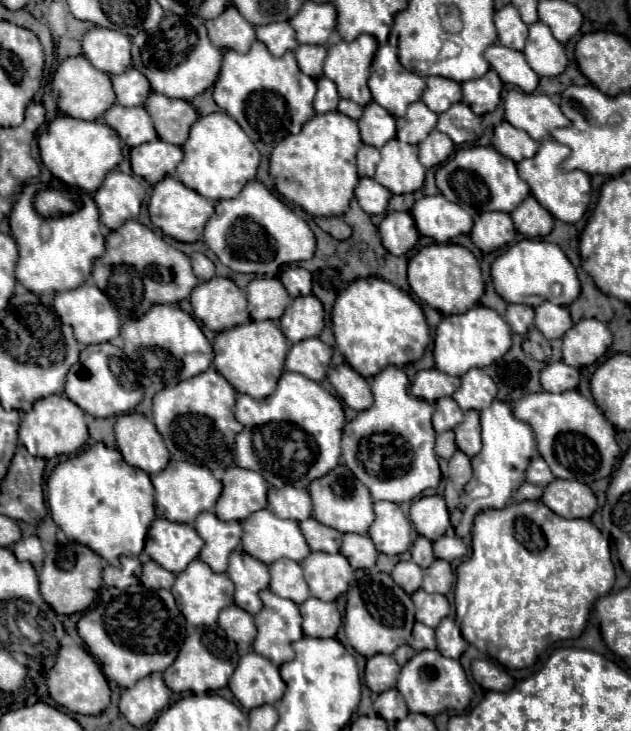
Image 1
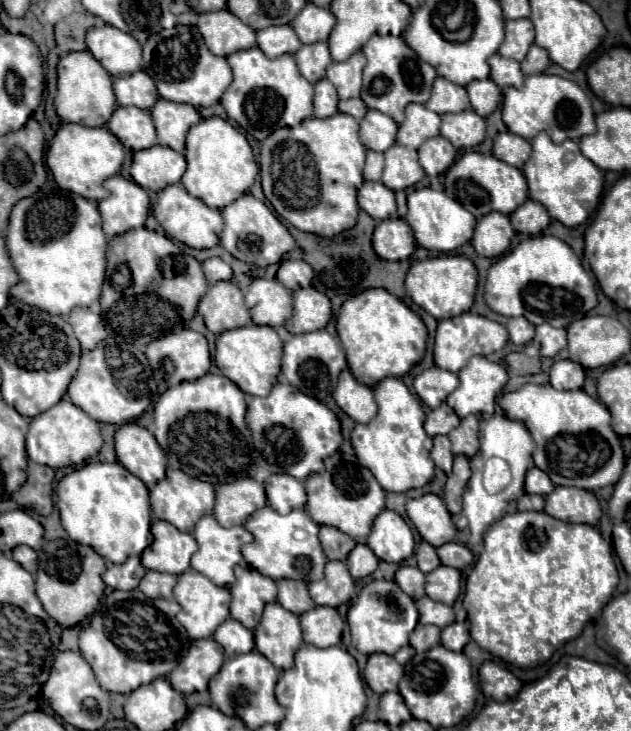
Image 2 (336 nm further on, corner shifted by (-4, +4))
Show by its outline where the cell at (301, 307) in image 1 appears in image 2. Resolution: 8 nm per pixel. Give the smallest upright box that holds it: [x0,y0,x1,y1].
[284,286,332,334]

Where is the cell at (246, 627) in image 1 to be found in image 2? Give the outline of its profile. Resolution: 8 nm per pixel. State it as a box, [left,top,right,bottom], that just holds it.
[214,618,254,658]

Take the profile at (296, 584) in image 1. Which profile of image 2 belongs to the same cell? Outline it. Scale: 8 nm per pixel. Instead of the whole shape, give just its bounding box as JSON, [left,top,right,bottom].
[278,580,314,614]

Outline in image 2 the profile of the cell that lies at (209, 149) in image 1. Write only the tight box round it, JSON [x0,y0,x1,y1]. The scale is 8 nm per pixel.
[182,116,258,210]

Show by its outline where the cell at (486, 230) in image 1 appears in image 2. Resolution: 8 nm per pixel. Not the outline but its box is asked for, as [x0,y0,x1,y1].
[472,214,514,256]

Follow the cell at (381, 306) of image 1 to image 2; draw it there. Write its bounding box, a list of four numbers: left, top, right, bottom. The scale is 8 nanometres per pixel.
[336,288,428,386]

